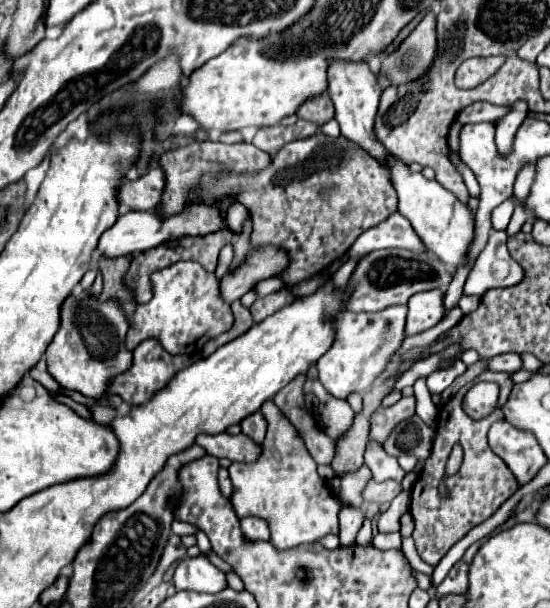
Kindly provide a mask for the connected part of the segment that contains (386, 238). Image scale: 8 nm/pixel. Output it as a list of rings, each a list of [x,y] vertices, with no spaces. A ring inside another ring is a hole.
[[[400,213],[390,215],[380,225],[364,231],[354,245],[348,249],[348,259],[358,259],[374,249],[412,249],[412,251],[426,251],[424,243],[412,229],[406,217]]]

